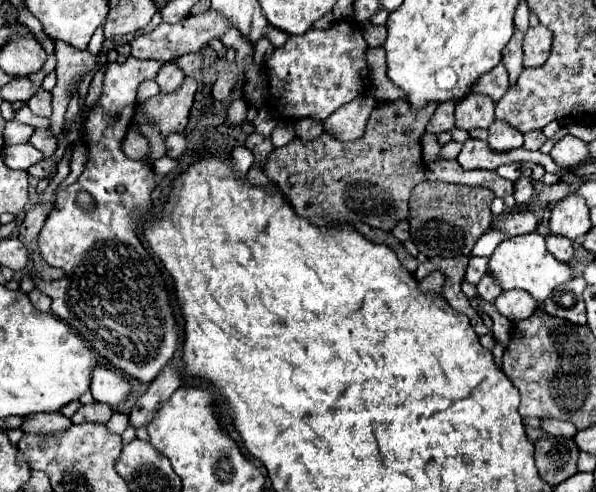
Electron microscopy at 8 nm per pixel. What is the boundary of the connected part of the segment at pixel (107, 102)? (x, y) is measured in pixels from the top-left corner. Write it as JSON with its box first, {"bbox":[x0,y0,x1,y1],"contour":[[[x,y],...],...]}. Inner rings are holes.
{"bbox":[31,56,177,384],"contour":[[[129,56],[125,64],[117,64],[117,62],[107,64],[103,92],[97,104],[93,106],[93,110],[89,112],[85,126],[83,126],[83,136],[89,146],[89,160],[85,164],[85,170],[75,184],[67,186],[65,190],[57,194],[55,206],[51,214],[47,216],[39,232],[39,238],[37,238],[43,260],[51,268],[61,268],[65,276],[59,280],[43,282],[39,274],[35,272],[31,274],[35,288],[51,298],[51,310],[55,316],[71,324],[79,332],[79,336],[83,336],[83,340],[89,340],[91,346],[103,358],[107,358],[117,370],[145,384],[155,380],[161,368],[171,360],[175,346],[177,346],[177,328],[175,328],[175,318],[169,306],[165,280],[135,232],[139,230],[139,222],[141,222],[137,214],[151,208],[151,192],[155,190],[155,176],[149,164],[129,160],[123,154],[121,140],[127,134],[131,116],[135,114],[139,84],[143,80],[153,80],[161,66],[163,64],[159,64],[157,60],[139,60],[133,56]],[[117,186],[123,186],[125,190],[119,192]],[[83,190],[91,194],[93,204],[95,204],[89,210],[77,204],[77,194]]]}

